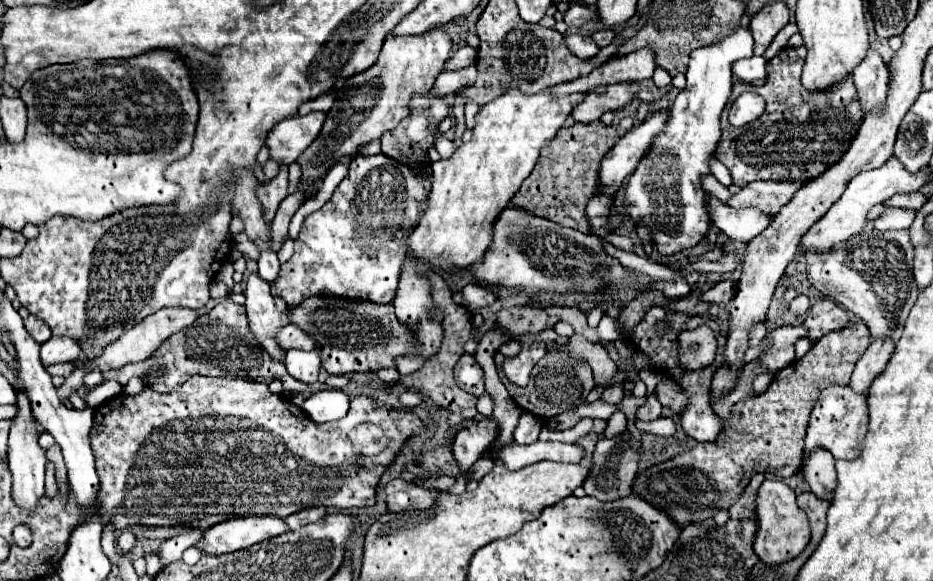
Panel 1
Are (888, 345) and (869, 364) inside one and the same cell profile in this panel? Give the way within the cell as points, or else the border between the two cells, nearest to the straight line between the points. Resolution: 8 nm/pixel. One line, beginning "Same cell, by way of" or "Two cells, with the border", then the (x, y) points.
Same cell, by way of (881, 359)

